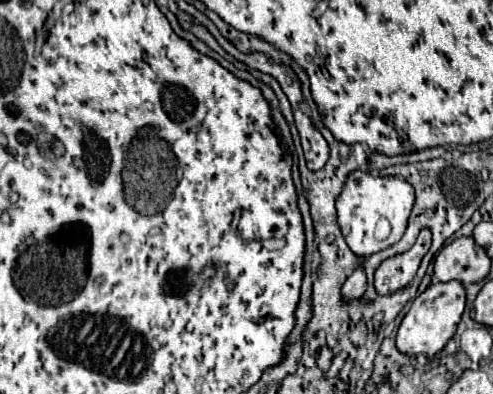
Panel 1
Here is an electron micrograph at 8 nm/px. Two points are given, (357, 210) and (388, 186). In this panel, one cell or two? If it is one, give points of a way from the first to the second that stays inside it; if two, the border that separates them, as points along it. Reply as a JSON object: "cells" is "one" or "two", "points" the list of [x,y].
{"cells":"one","points":[[388,193]]}

